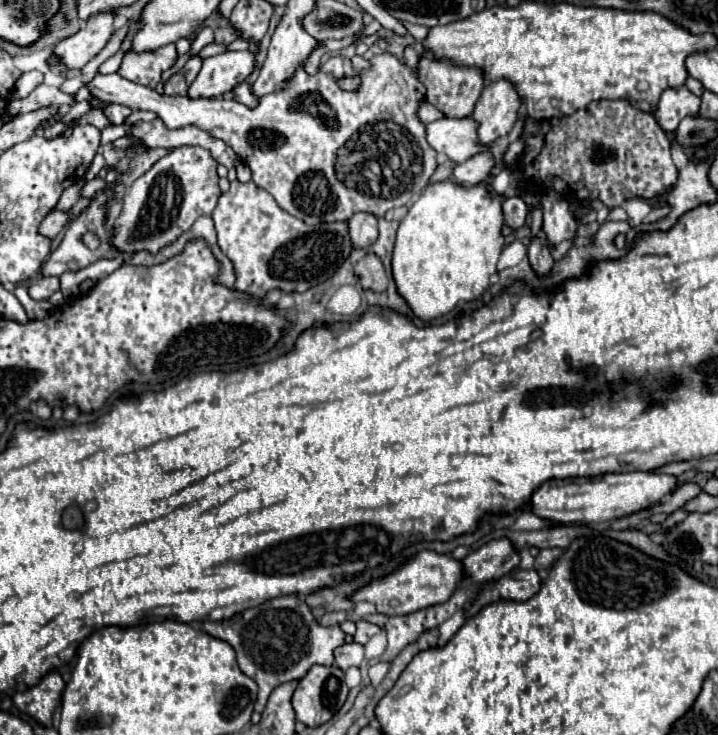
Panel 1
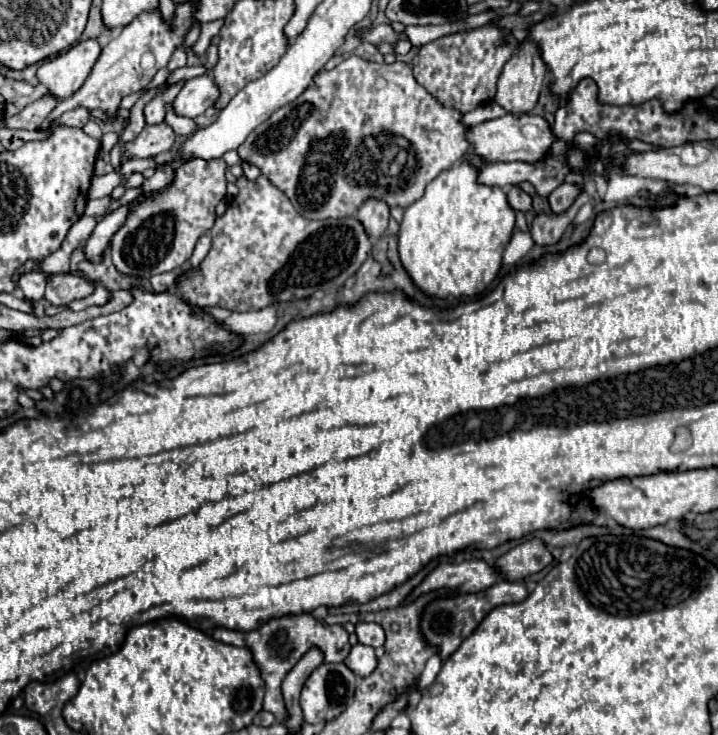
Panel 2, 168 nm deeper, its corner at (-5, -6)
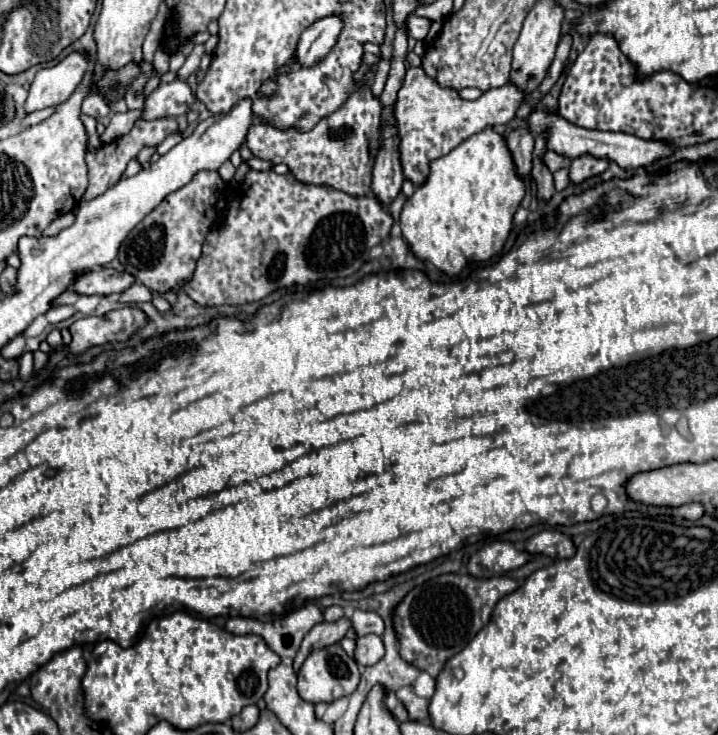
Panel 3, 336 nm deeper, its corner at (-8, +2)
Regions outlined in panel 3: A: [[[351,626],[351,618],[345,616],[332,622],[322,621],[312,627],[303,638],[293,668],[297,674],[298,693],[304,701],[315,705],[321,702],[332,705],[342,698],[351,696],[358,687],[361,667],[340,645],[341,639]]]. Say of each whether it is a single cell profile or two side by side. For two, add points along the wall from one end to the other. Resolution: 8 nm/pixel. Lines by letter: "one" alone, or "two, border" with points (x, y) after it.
A: two, border (339, 642), (332, 642), (326, 646), (315, 648), (304, 659), (297, 672)

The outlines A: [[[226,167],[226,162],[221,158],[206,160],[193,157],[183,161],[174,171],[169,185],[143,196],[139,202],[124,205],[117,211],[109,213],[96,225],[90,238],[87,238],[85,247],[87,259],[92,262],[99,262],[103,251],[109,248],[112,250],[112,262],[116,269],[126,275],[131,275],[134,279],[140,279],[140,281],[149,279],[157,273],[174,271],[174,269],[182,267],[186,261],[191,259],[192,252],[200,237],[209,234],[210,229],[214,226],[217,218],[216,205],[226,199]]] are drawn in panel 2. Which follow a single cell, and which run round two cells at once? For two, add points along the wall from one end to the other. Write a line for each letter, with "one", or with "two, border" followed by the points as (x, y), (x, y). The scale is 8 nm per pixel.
A: two, border (131, 204), (126, 213), (125, 221), (111, 237), (108, 244), (109, 247)

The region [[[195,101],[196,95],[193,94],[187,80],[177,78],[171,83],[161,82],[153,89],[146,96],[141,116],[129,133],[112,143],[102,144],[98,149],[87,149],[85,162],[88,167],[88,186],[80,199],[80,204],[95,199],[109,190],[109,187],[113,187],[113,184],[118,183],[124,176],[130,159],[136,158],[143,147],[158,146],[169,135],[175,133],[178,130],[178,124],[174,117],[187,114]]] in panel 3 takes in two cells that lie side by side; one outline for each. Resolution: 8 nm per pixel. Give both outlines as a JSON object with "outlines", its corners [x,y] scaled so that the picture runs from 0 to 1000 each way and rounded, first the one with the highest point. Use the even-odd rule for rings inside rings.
{"outlines":[[[[247,106],[238,113],[223,113],[203,131],[195,161],[212,165],[226,159],[258,156],[273,137],[260,109]]],[[[226,159],[212,162],[212,165],[201,165],[194,161],[188,170],[185,170],[182,178],[173,186],[162,189],[156,195],[142,196],[132,204],[121,203],[118,220],[123,227],[123,253],[114,265],[114,271],[111,271],[111,278],[132,271],[136,265],[142,265],[146,260],[152,259],[152,254],[157,254],[157,250],[164,249],[173,239],[181,216],[189,215],[189,211],[194,210],[194,205],[196,205],[199,200],[220,199],[220,196],[226,195],[228,189],[247,177],[248,169],[245,162],[240,159]]]]}

